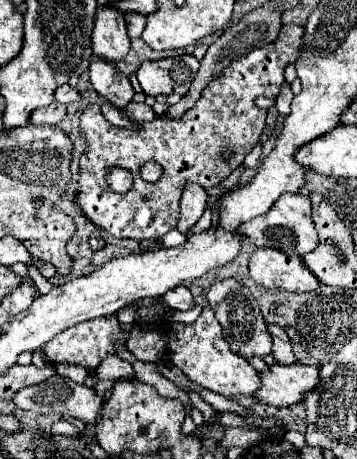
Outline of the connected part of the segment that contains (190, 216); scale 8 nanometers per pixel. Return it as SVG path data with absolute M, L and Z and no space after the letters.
M197 183L185 185L183 197L181 197L181 219L179 219L177 229L185 235L199 221L205 207L207 207L205 189L201 185L197 185Z

